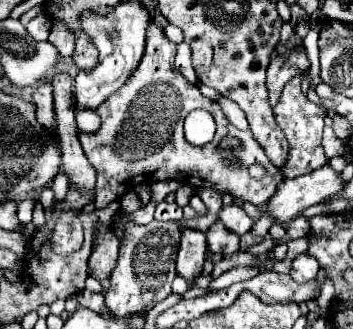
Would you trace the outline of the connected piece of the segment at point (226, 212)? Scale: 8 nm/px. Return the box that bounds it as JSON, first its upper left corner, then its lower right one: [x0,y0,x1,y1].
[220,205,252,235]

